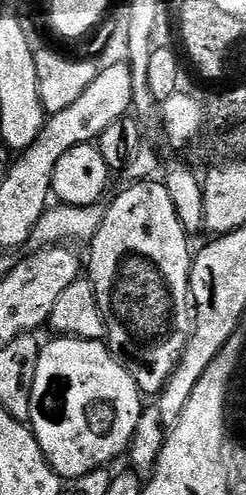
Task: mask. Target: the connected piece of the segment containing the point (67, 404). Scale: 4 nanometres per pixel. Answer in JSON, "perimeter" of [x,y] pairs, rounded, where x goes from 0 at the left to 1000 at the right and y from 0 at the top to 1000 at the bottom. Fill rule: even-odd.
{"perimeter":[[[244,677],[211,685],[220,689],[187,687],[171,695],[159,741],[142,741],[142,782],[126,782],[114,857],[228,956],[256,968],[309,968],[390,947],[455,941],[455,931],[520,909],[549,863],[565,863],[581,796],[516,741],[500,741],[423,687],[358,689]]]}

